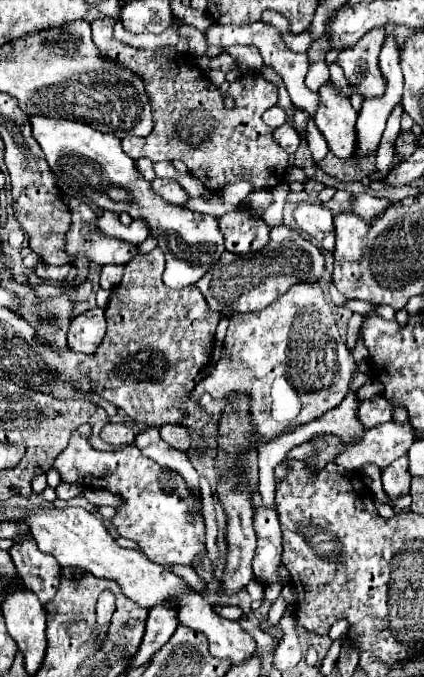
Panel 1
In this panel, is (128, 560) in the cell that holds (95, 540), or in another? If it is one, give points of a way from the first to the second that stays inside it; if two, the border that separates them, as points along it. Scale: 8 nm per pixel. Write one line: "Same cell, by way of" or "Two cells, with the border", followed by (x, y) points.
Same cell, by way of (109, 557)

